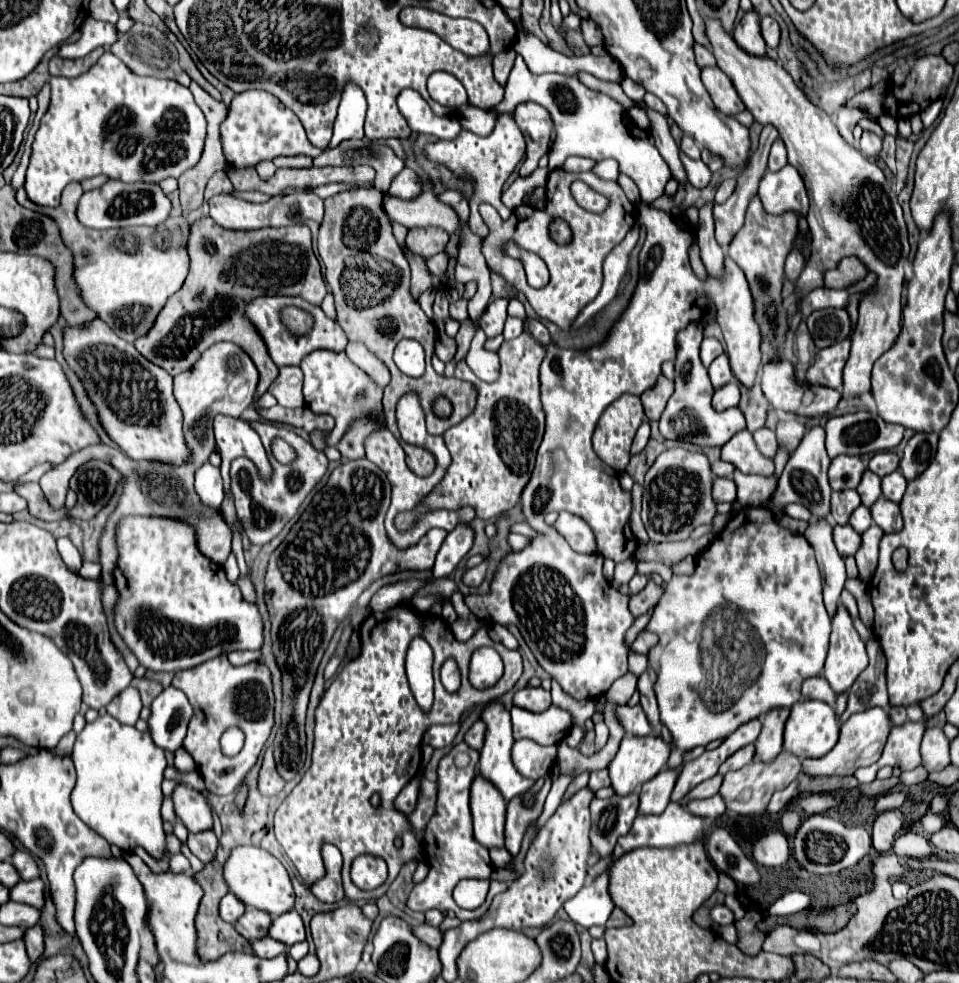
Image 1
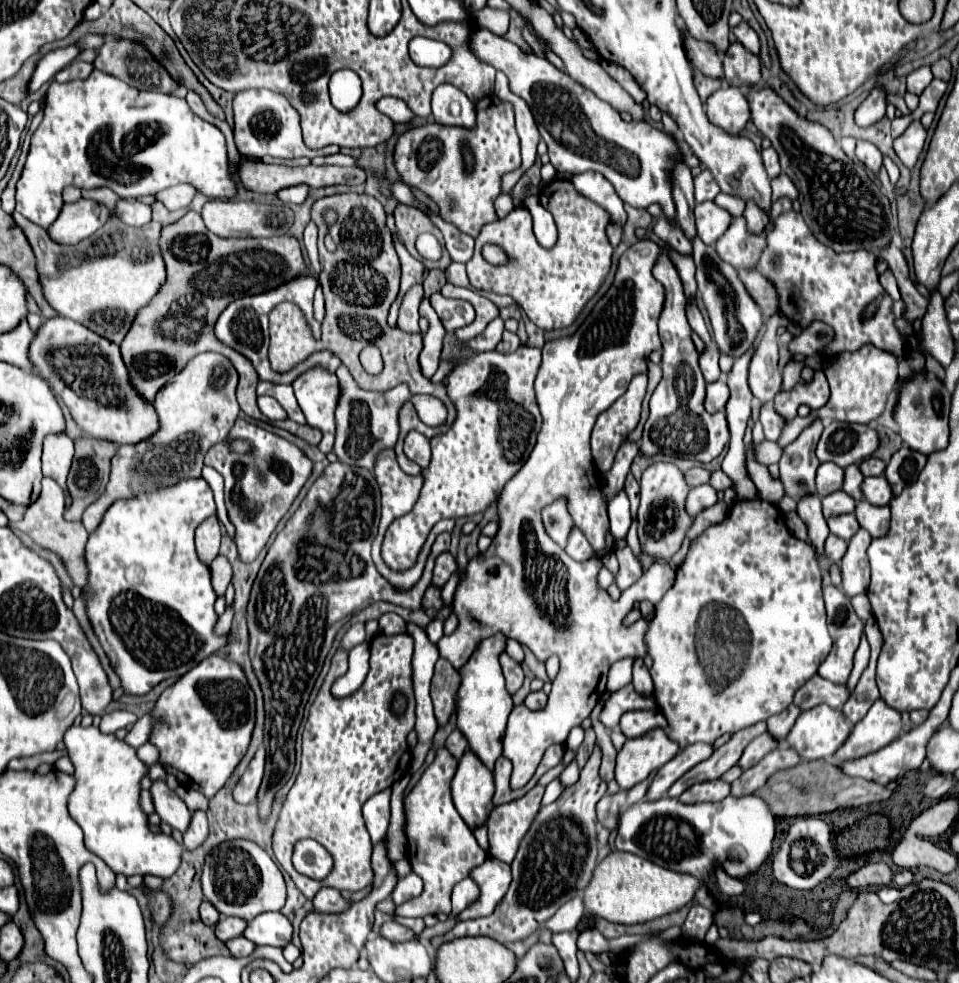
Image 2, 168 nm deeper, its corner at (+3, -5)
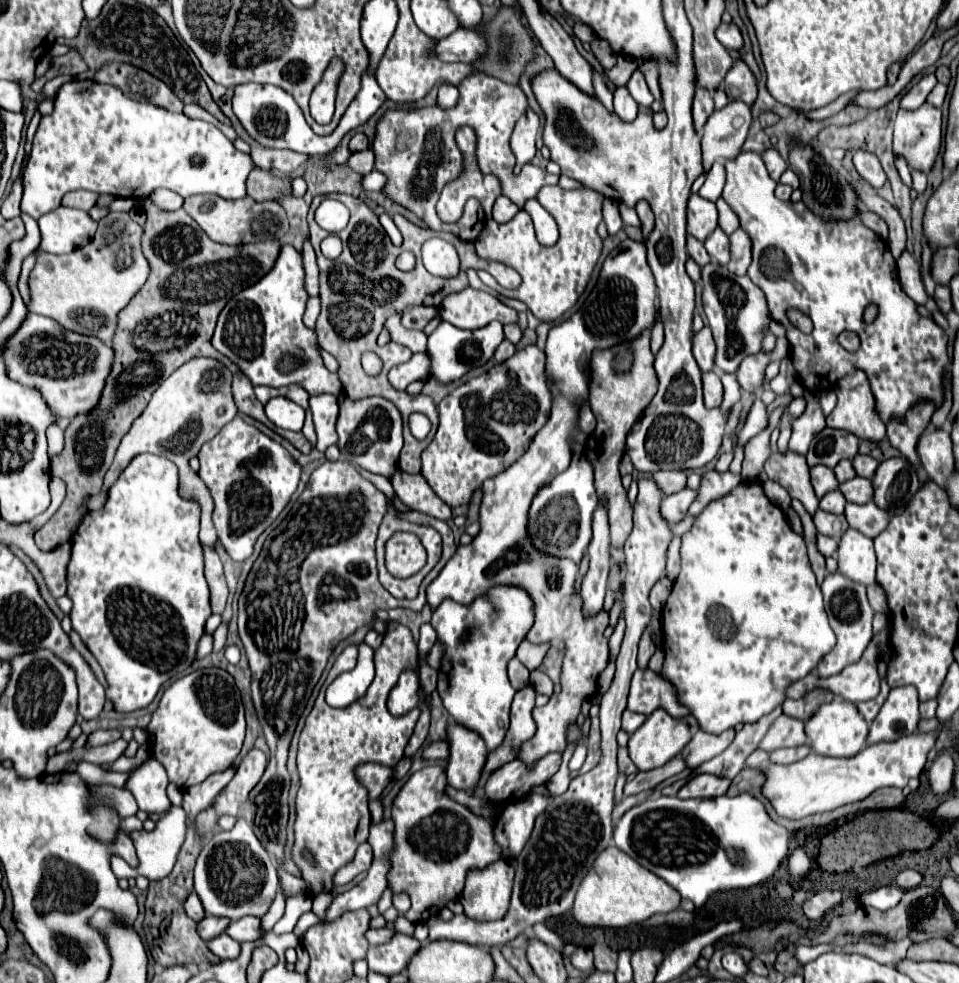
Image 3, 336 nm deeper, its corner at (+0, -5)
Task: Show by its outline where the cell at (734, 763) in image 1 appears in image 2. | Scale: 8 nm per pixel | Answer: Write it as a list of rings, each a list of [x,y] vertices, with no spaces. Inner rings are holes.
[[[769,732],[757,736],[757,738],[745,748],[745,752],[743,752],[741,760],[739,760],[739,766],[745,768],[745,770],[751,768],[751,766],[755,766],[765,754],[769,754],[769,750],[775,750],[777,746],[779,746],[779,742],[777,742]]]

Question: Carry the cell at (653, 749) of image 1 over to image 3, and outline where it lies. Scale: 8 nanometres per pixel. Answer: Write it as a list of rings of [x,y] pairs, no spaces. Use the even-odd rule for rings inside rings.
[[[656,710],[630,736],[628,754],[638,772],[648,772],[680,754],[690,738],[684,720],[672,718],[666,710]]]

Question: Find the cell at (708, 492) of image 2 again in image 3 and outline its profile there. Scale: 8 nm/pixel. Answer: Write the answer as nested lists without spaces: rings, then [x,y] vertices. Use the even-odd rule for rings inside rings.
[[[684,488],[682,492],[676,492],[676,494],[668,496],[668,498],[664,498],[664,506],[662,506],[664,518],[668,518],[668,522],[672,522],[672,524],[680,522],[686,516],[686,512],[688,512],[688,508],[694,502],[696,496],[698,496],[696,490]]]

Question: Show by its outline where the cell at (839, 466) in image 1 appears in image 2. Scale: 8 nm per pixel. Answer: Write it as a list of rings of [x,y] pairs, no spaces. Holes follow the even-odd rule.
[[[825,462],[817,468],[817,494],[821,498],[841,490],[841,486],[843,486],[843,468],[839,468],[833,462]]]

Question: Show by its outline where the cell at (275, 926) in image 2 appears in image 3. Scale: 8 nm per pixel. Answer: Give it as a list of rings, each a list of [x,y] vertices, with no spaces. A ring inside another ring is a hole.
[[[244,916],[240,920],[234,920],[228,930],[226,930],[228,936],[232,936],[234,940],[238,942],[256,942],[264,936],[264,930],[260,926],[260,918],[256,916]]]

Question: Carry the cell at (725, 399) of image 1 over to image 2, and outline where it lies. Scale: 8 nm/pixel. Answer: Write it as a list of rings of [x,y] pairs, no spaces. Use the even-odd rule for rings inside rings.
[[[715,380],[713,384],[707,384],[707,396],[705,396],[705,410],[707,412],[723,410],[727,400],[729,400],[729,388],[723,380]]]

